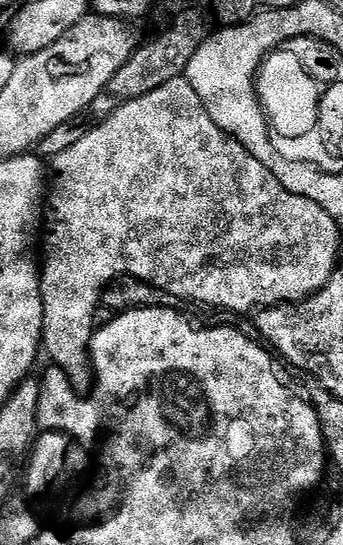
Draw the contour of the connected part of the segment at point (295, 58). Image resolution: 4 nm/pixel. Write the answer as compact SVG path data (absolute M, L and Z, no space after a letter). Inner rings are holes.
M288 36L268 45L267 51L260 55L252 69L252 98L256 101L259 112L272 112L280 132L296 136L306 132L314 122L316 112L316 90L312 86L312 70L306 66L298 48L288 48Z

